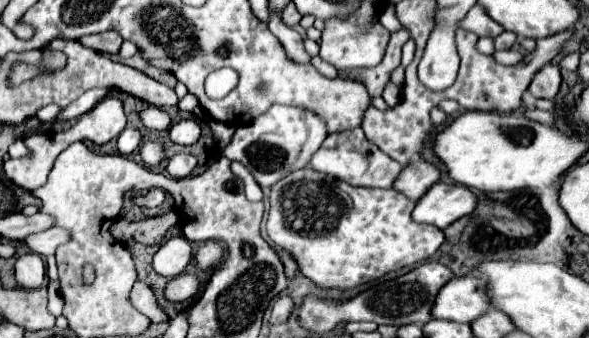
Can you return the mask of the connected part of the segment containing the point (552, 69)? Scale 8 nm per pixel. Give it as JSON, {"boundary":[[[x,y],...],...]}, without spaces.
{"boundary":[[[547,64],[543,70],[539,70],[539,74],[533,78],[531,86],[529,86],[529,92],[535,96],[535,98],[549,98],[553,100],[559,92],[559,86],[561,86],[561,72],[559,72],[559,66],[555,64]]]}

